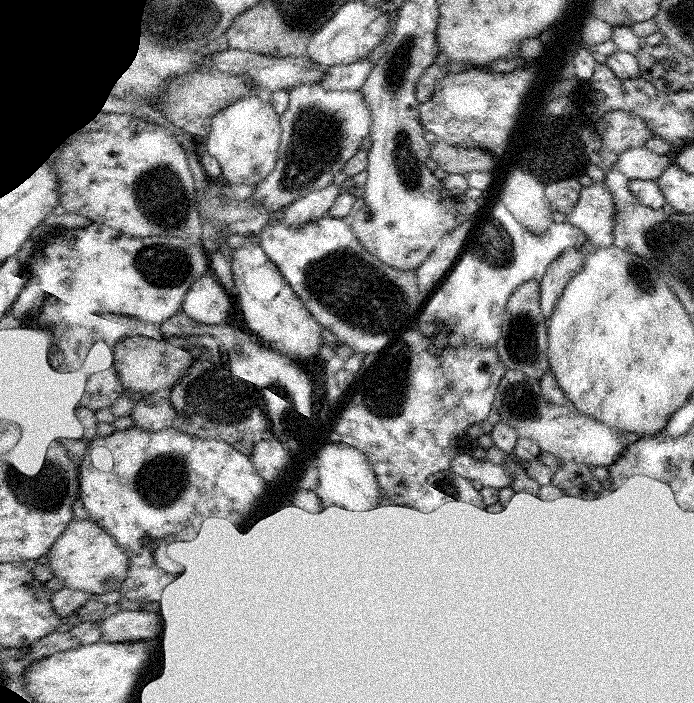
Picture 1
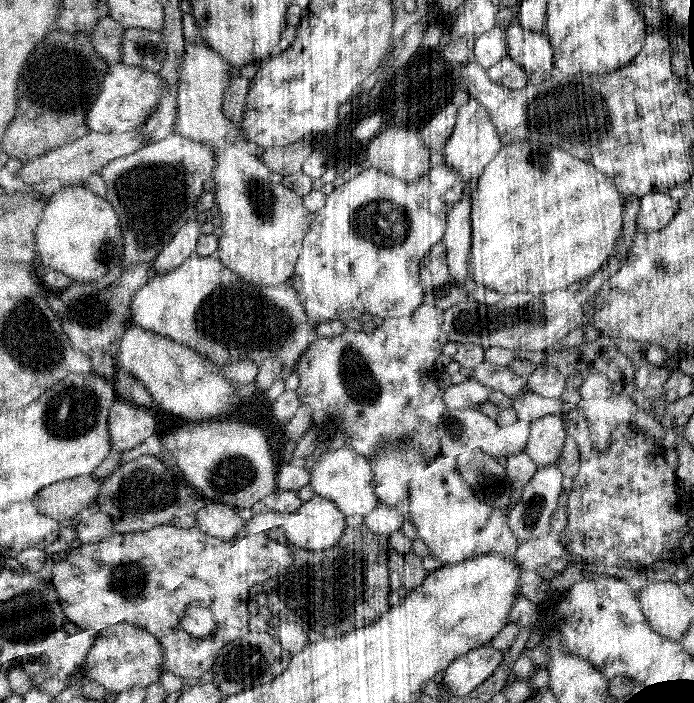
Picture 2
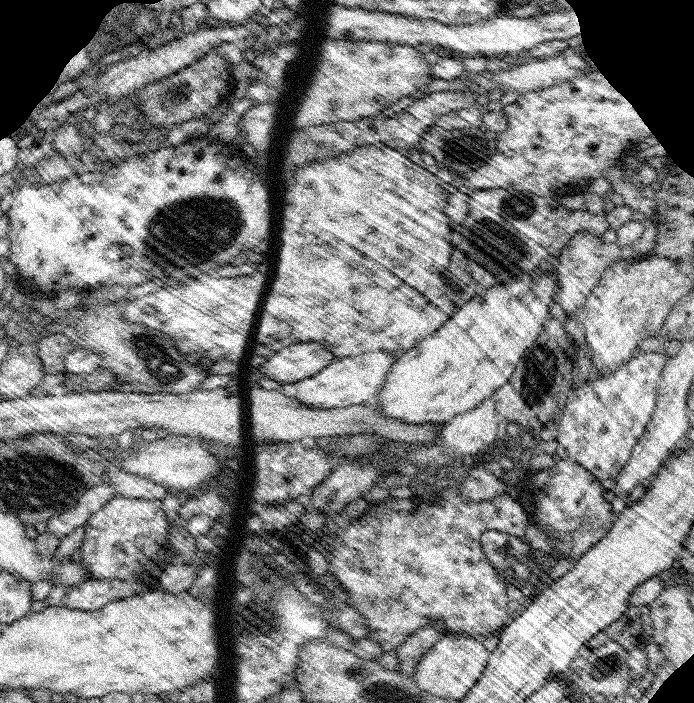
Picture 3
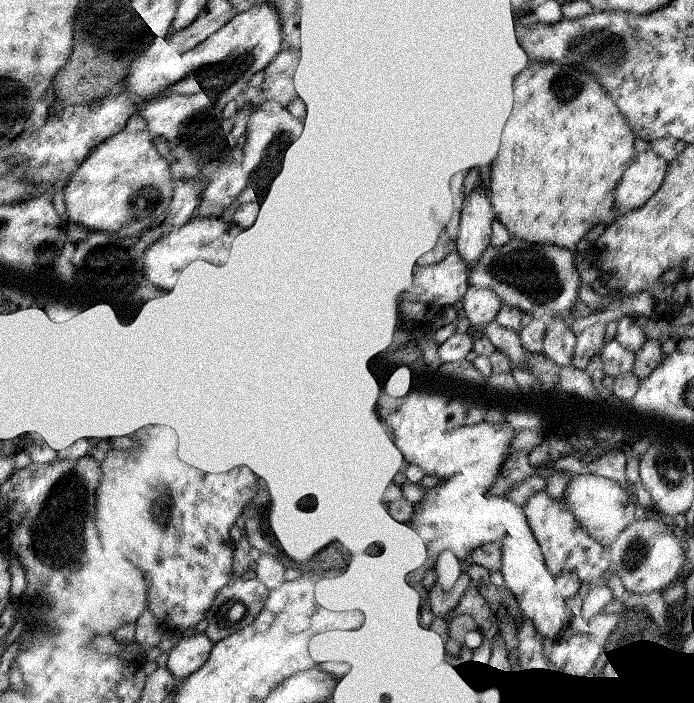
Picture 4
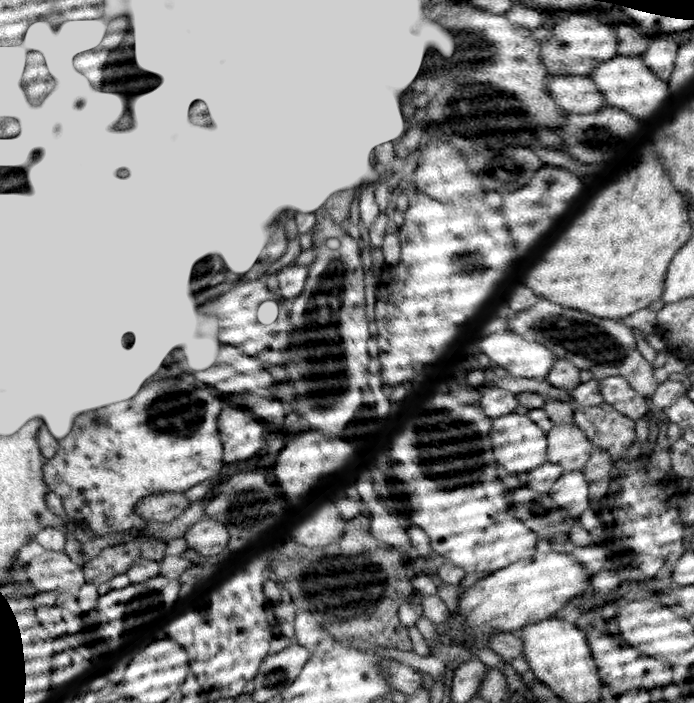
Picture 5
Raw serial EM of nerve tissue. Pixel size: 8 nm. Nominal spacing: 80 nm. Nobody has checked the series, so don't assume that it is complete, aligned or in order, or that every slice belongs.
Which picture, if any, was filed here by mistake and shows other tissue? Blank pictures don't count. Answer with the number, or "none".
3

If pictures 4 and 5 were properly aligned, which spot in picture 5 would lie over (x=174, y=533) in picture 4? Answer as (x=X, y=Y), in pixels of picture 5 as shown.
(x=214, y=605)

